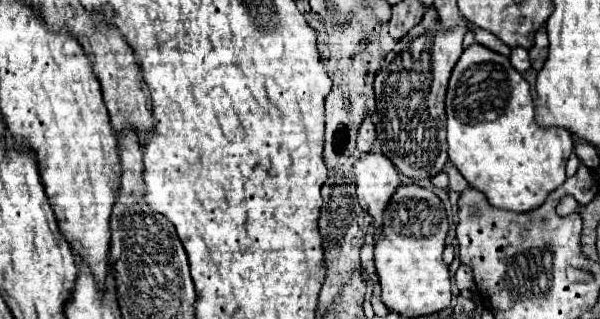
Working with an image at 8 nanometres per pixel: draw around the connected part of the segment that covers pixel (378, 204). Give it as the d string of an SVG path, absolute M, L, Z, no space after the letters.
M364 153L354 163L354 183L356 199L364 211L374 217L376 235L382 225L382 213L388 205L388 199L400 185L398 171L382 153Z

